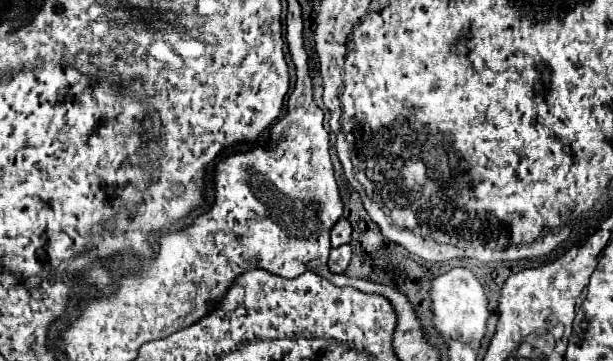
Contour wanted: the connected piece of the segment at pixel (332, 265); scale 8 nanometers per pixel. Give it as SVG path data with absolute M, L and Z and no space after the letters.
M341 245L341 247L335 247L331 249L331 255L329 255L329 269L333 273L343 273L347 269L351 261L351 245Z

